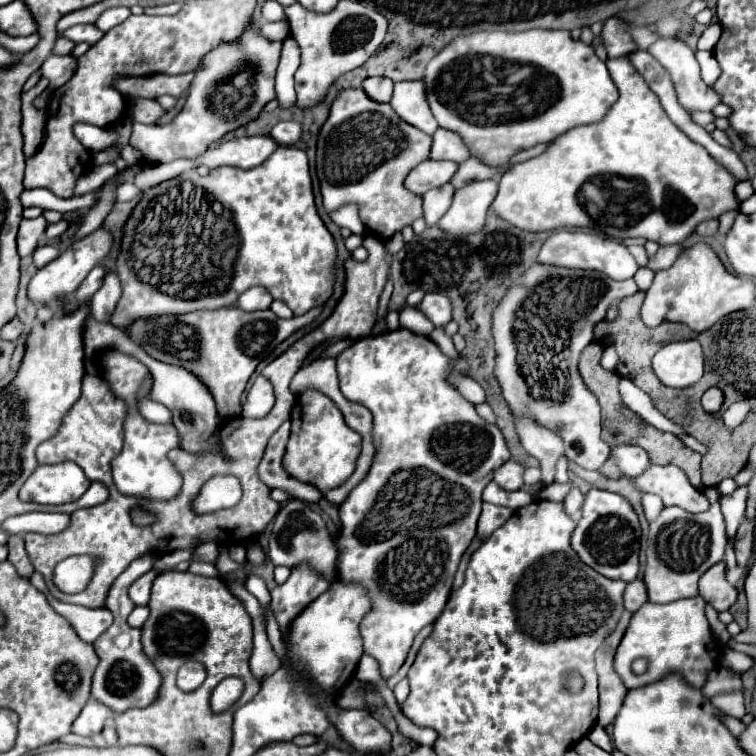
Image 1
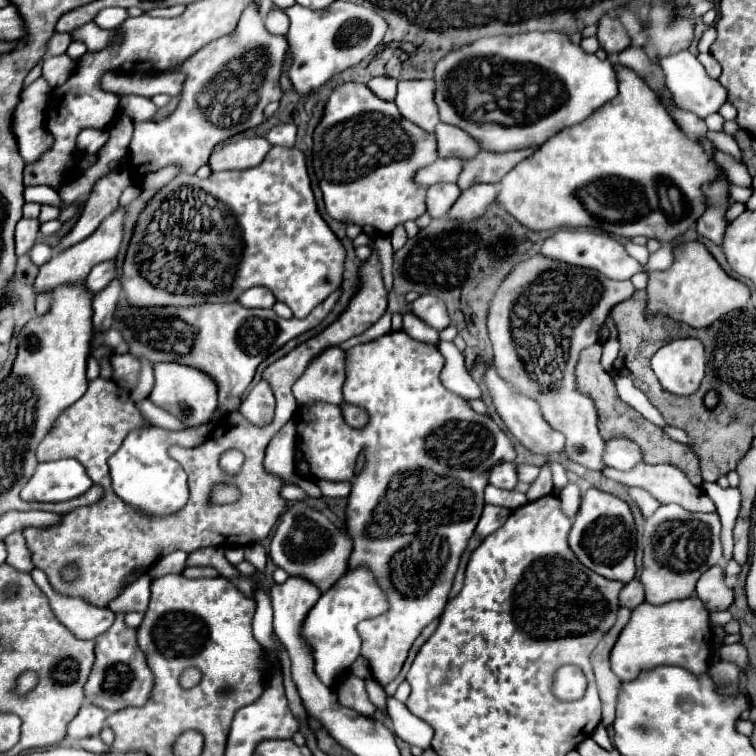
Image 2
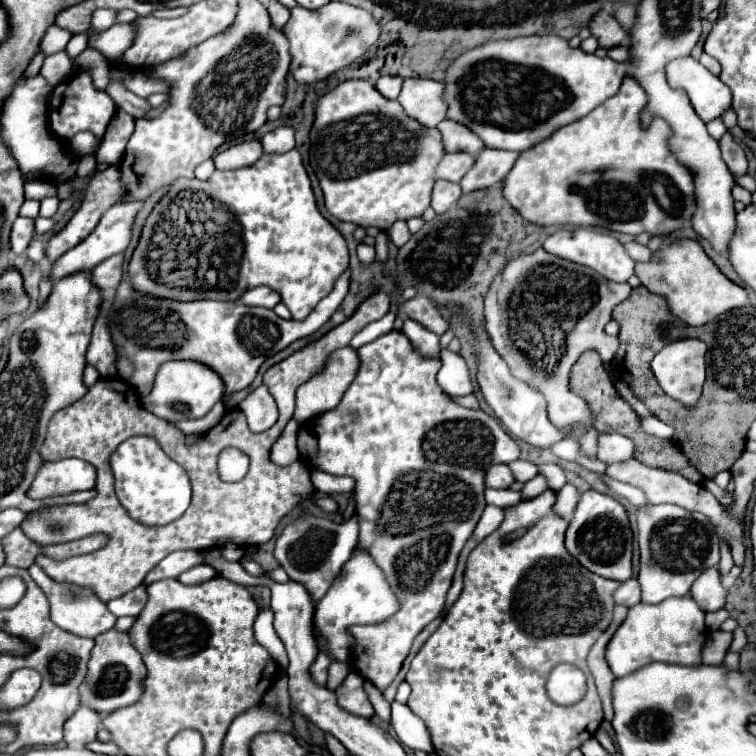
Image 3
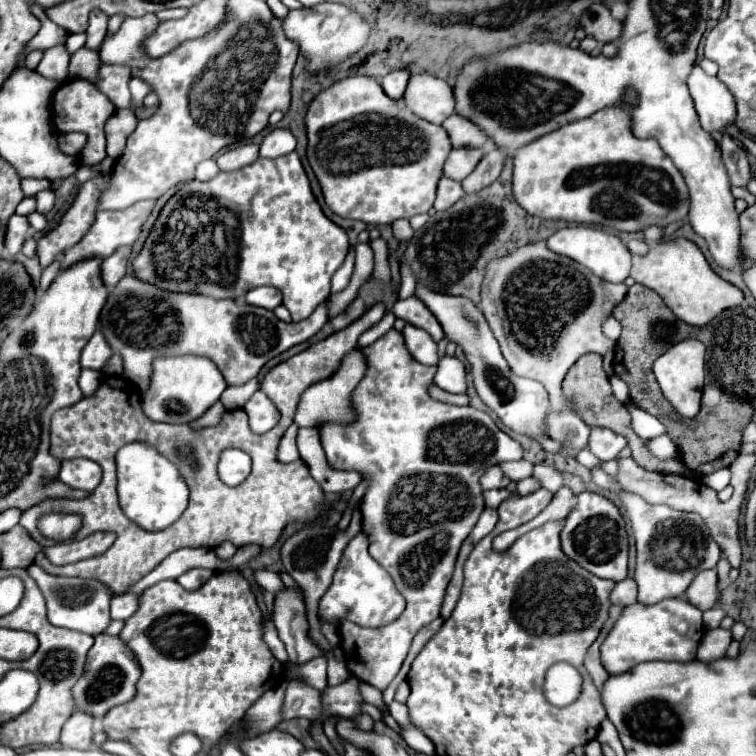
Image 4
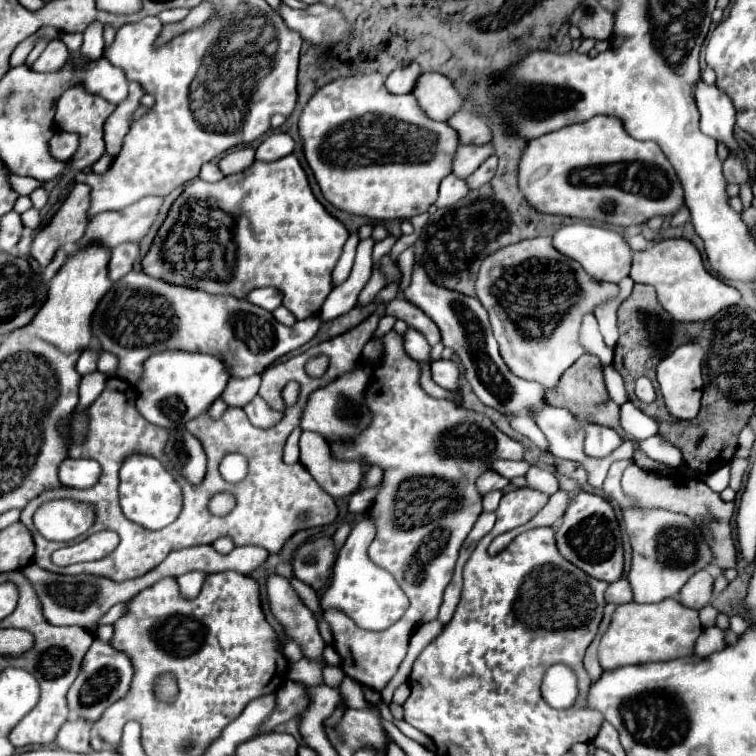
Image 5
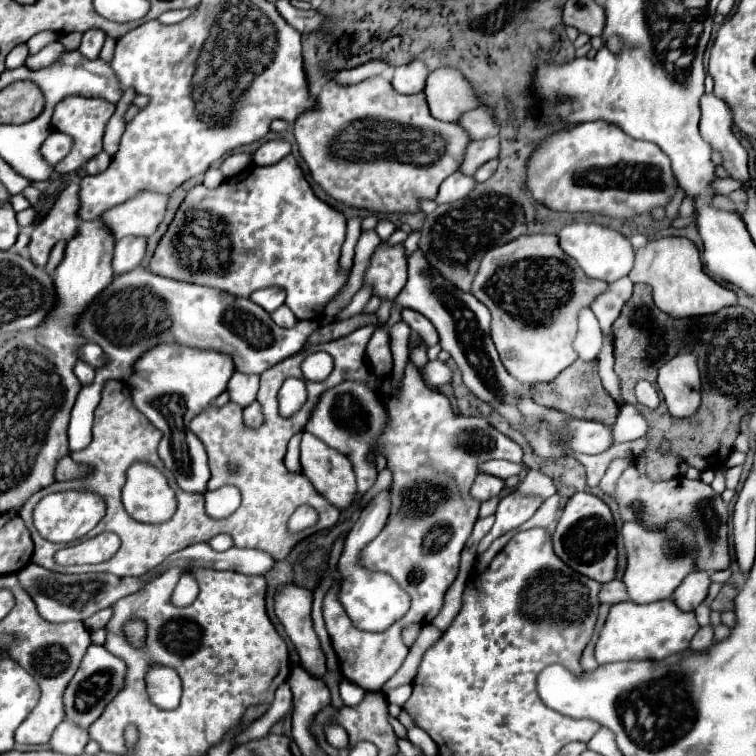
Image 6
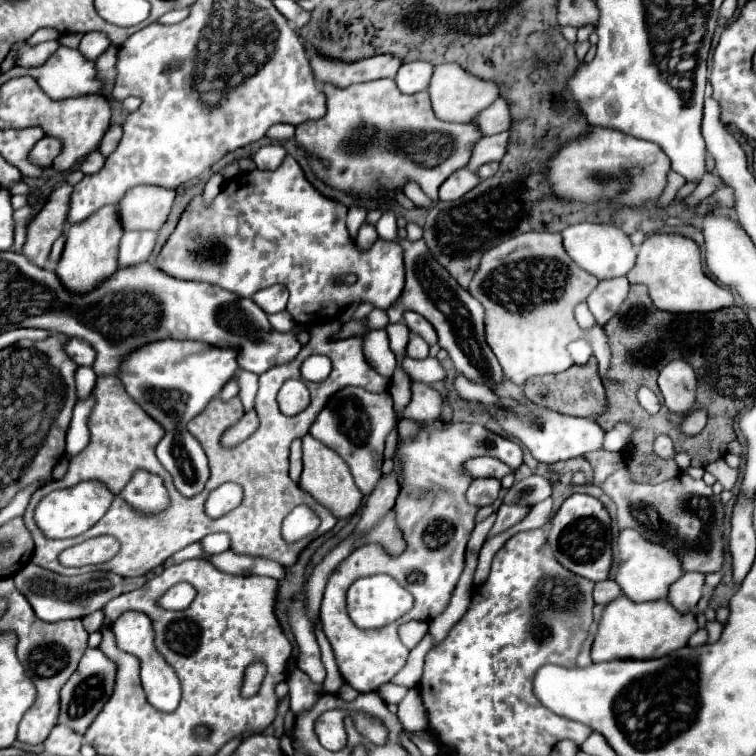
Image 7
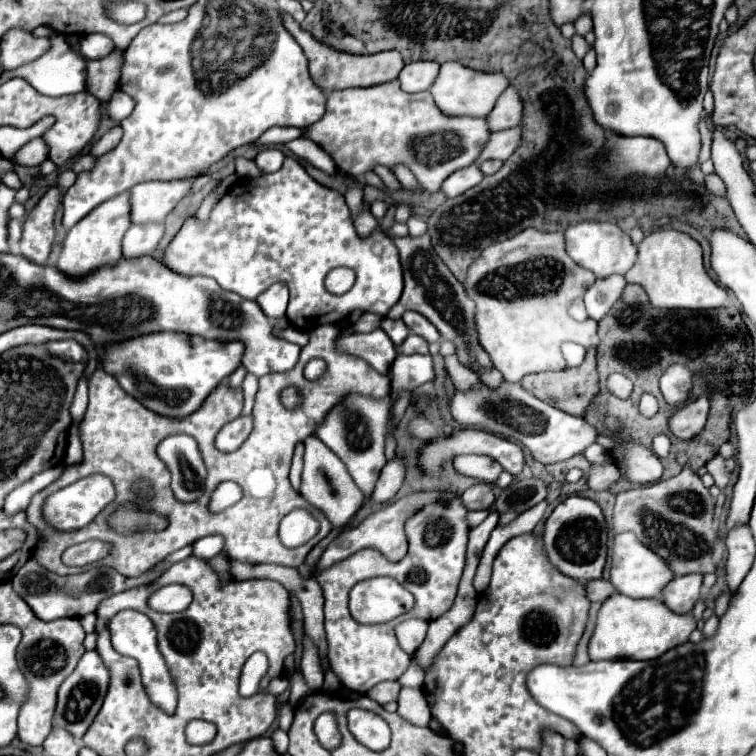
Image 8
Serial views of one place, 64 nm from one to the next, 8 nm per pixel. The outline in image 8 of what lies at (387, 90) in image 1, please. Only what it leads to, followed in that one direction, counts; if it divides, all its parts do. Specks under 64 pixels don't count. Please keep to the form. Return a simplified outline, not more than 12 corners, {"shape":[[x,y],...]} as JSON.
{"shape":[[430,60],[410,62],[398,80],[406,92],[432,86],[440,64]]}

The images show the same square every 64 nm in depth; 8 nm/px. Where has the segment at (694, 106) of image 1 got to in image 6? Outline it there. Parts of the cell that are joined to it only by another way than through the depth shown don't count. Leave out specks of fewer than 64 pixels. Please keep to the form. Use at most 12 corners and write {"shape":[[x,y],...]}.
{"shape":[[702,94],[702,138],[722,166],[750,180],[748,154],[732,132],[730,106]]}

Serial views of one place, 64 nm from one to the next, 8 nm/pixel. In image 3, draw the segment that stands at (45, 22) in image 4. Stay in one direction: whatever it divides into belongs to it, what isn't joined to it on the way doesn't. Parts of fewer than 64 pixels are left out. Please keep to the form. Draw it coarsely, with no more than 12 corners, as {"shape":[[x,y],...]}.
{"shape":[[56,24],[42,38],[42,52],[54,54],[64,50],[70,32]]}

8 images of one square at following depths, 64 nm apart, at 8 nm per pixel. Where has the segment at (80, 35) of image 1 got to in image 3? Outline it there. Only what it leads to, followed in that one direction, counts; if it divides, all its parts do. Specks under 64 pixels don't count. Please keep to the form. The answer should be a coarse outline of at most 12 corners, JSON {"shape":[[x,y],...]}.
{"shape":[[90,26],[88,46],[116,60],[132,44],[134,26]]}

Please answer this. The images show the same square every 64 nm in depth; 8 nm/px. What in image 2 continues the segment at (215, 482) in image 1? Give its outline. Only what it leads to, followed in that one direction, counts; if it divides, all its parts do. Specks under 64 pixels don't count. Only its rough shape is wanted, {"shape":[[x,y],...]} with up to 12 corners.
{"shape":[[220,484],[210,492],[210,504],[232,504],[238,490],[232,484]]}

